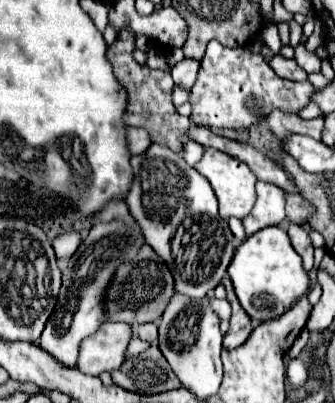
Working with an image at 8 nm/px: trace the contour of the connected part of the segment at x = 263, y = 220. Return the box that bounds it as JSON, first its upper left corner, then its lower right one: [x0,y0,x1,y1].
[242,181,286,235]

